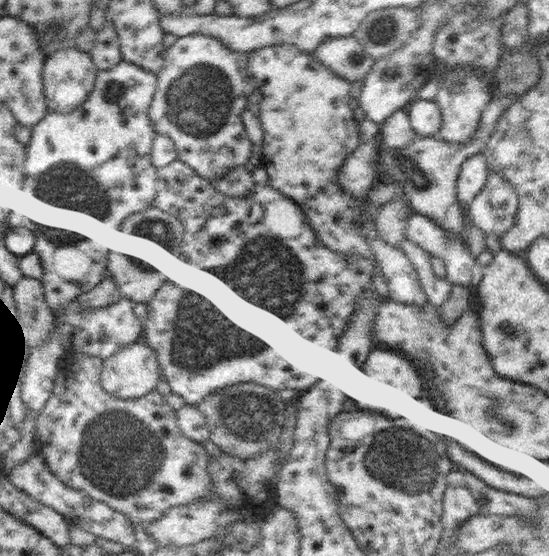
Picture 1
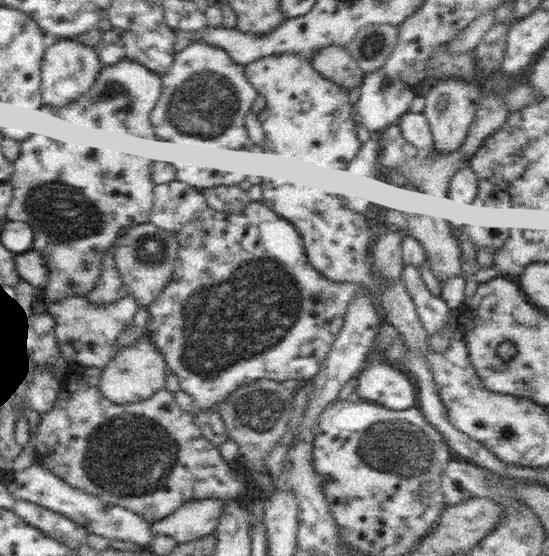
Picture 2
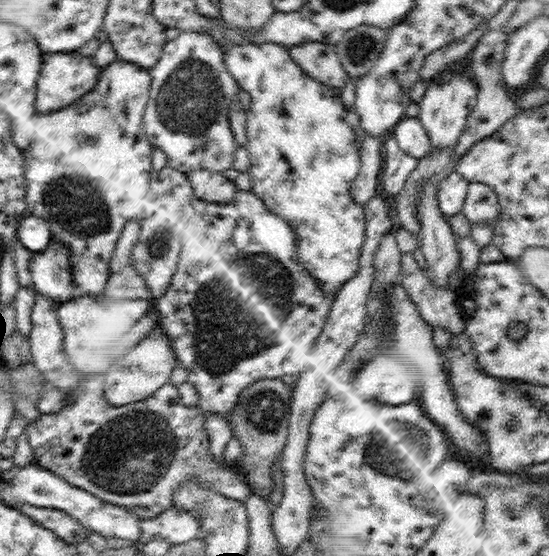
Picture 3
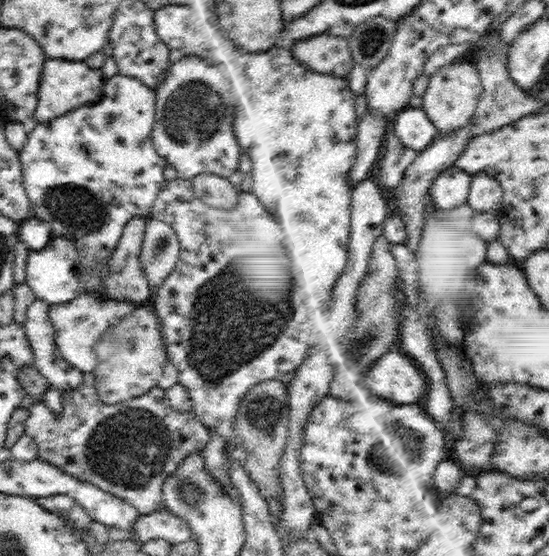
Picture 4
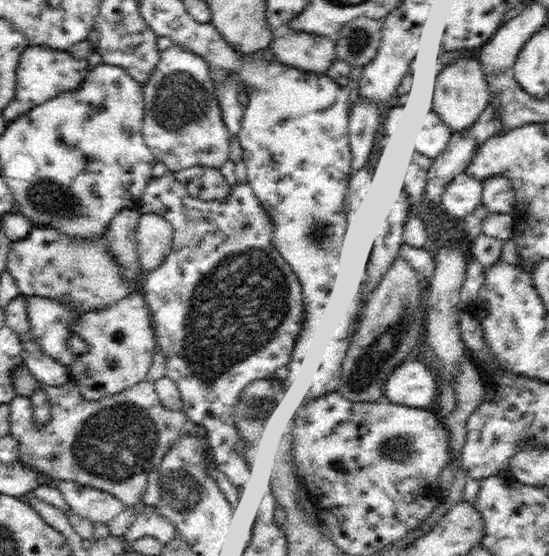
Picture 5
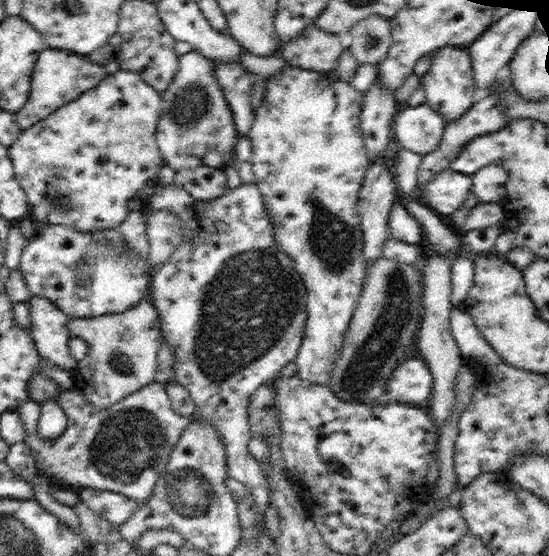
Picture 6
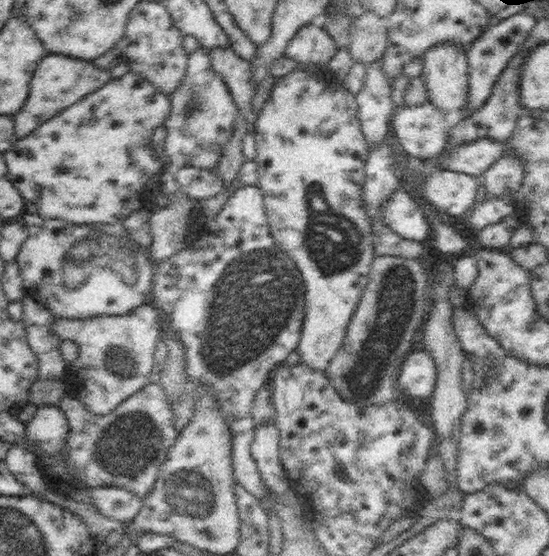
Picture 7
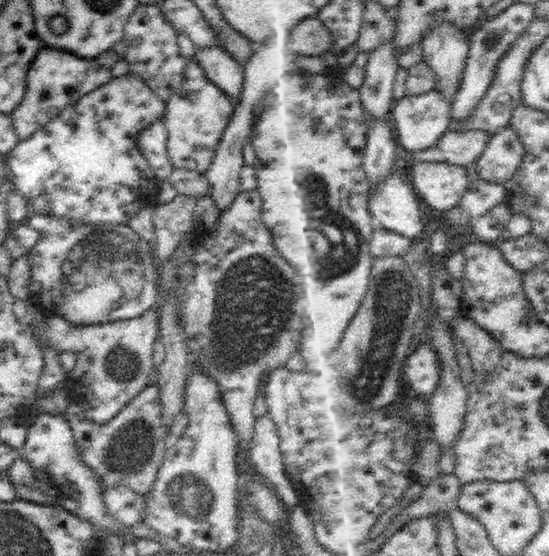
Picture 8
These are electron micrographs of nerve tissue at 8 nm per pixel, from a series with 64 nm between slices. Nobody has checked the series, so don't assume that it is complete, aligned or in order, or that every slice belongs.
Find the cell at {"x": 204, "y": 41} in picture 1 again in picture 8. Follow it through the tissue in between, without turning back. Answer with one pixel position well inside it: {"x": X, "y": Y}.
{"x": 197, "y": 114}

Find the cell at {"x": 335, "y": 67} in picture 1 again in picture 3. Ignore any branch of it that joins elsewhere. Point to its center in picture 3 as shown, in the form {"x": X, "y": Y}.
{"x": 321, "y": 60}

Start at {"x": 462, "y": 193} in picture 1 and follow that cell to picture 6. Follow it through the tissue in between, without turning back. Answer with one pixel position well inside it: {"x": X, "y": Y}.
{"x": 445, "y": 193}

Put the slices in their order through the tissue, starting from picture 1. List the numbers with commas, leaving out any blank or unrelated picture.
1, 2, 3, 4, 5, 6, 7, 8

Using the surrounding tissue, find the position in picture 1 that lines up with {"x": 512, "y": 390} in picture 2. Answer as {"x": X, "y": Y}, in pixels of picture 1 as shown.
{"x": 519, "y": 379}

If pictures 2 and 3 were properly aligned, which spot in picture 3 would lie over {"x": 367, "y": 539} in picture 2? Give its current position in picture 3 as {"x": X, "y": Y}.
{"x": 378, "y": 551}

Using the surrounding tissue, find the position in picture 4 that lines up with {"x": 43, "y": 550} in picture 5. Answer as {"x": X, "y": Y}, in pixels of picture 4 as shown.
{"x": 62, "y": 553}

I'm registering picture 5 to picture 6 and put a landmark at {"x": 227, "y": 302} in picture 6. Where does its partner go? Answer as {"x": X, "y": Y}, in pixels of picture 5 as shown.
{"x": 222, "y": 300}

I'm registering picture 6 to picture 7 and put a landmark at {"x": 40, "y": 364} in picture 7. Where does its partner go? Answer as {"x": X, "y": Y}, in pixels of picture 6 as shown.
{"x": 44, "y": 364}

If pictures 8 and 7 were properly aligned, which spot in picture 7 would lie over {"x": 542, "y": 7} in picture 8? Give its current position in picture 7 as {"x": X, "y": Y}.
{"x": 541, "y": 17}

